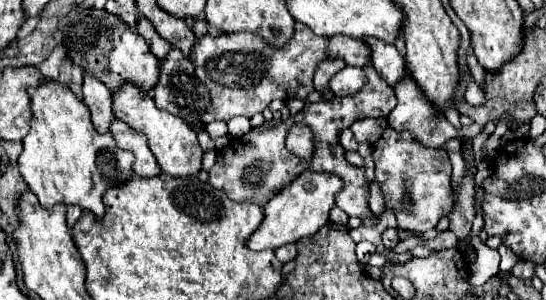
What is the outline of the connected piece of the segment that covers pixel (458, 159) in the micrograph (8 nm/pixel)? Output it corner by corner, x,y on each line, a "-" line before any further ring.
447,151
449,153
449,161
451,161
451,167
453,167
453,181
459,179
459,175
463,175
463,157
461,153
455,153
455,151

